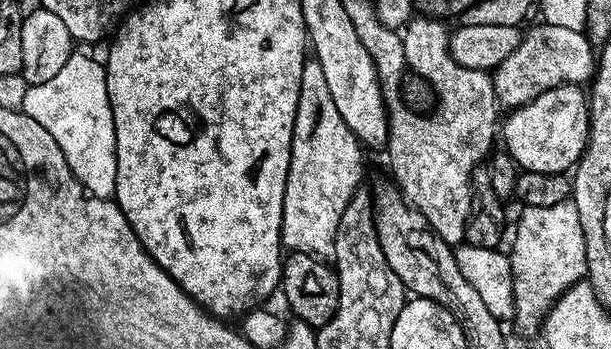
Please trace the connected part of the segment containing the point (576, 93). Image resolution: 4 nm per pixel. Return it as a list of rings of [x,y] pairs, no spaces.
[[[563,84],[554,90],[546,90],[532,104],[524,104],[520,108],[513,108],[502,120],[503,147],[513,157],[516,164],[526,172],[562,172],[567,173],[575,169],[576,163],[584,153],[588,144],[588,102],[589,97],[580,84]]]

